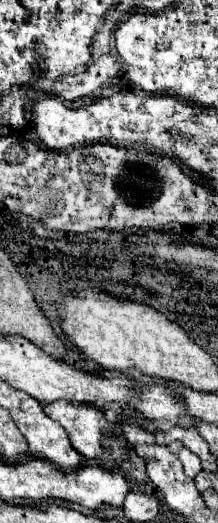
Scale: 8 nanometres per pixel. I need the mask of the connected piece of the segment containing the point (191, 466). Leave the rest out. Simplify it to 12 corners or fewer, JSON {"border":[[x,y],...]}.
{"border":[[190,450],[180,452],[184,474],[196,478],[202,470],[200,460]]}

